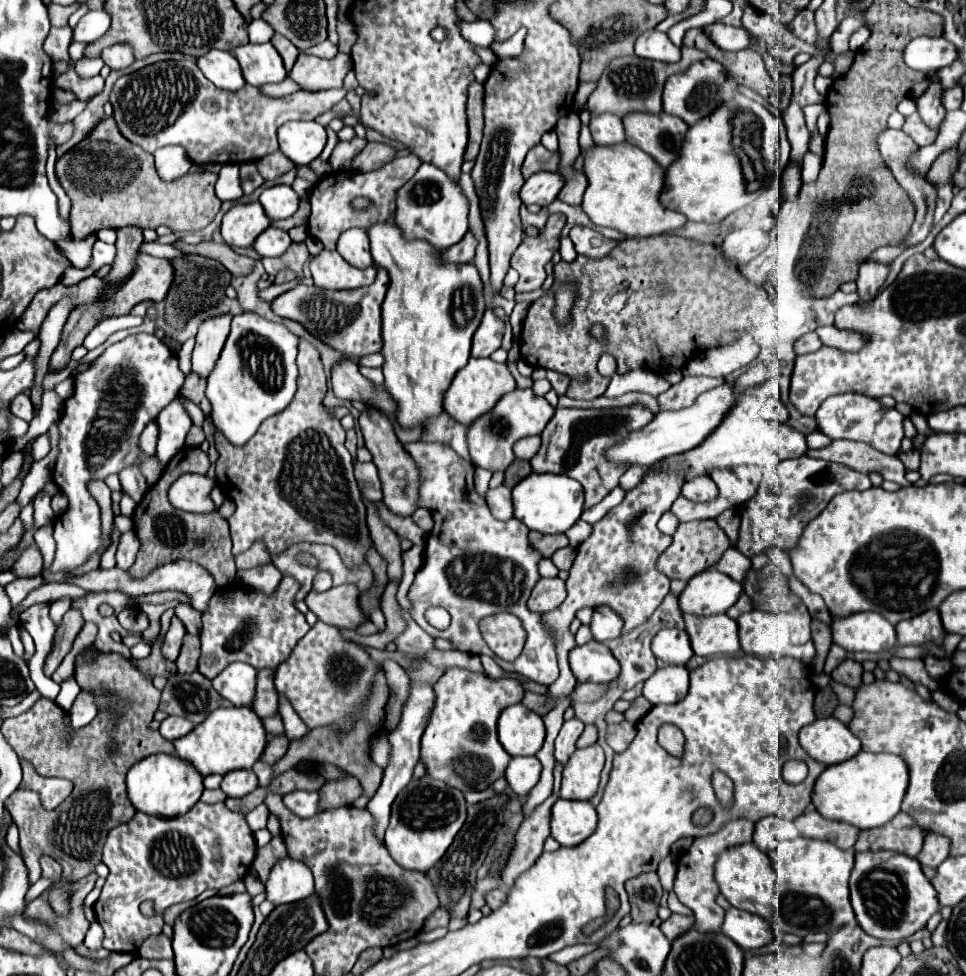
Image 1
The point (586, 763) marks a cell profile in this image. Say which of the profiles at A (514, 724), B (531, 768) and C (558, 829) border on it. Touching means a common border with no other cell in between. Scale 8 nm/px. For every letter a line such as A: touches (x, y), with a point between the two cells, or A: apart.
A: apart
B: apart
C: touches (574, 799)

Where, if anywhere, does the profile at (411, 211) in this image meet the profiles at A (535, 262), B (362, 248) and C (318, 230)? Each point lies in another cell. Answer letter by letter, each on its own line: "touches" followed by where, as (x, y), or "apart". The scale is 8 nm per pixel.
A: apart
B: apart
C: touches (400, 187)

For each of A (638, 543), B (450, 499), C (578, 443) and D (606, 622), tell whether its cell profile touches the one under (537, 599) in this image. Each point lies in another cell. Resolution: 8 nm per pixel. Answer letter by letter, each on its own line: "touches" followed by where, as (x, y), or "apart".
A: touches (562, 600)
B: touches (529, 597)
C: apart
D: apart

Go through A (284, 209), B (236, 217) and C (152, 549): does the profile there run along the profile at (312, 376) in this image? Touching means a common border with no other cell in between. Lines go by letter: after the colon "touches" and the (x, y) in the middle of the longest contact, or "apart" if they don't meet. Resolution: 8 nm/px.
A: apart
B: apart
C: touches (230, 537)

